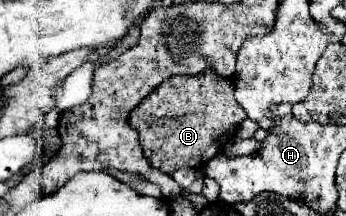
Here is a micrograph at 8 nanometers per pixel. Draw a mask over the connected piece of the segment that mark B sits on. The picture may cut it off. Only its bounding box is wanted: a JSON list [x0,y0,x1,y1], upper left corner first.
[129,69,247,175]

